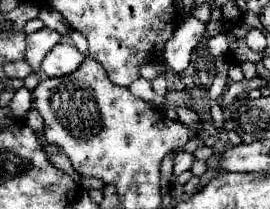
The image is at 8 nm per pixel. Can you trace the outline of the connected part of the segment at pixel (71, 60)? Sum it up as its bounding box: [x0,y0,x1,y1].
[42,43,84,77]

